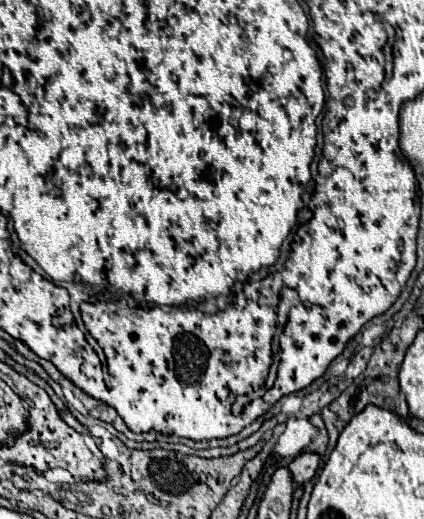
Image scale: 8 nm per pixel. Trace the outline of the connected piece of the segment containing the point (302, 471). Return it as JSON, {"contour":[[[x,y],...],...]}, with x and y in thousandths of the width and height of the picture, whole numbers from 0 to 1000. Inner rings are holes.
{"contour":[[[717,871],[717,875],[698,879],[698,882],[684,890],[679,906],[684,906],[684,913],[689,913],[689,925],[693,925],[703,936],[712,936],[712,933],[722,933],[726,925],[741,921],[750,894],[755,894],[755,879],[750,879],[750,875],[722,875],[722,871]]]}

